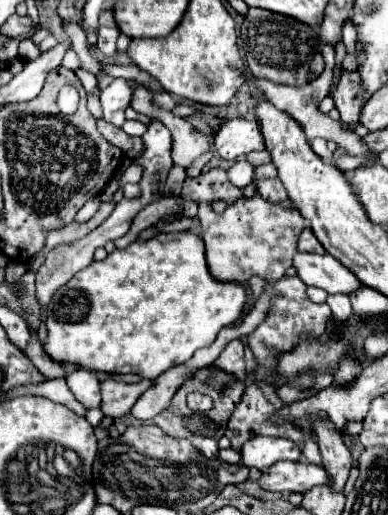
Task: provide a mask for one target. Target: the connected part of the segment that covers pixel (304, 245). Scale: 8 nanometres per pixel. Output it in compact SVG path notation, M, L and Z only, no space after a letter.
M309 226L303 228L301 236L299 236L299 242L297 242L297 250L299 252L315 252L315 254L321 254L325 252L325 248L321 246L321 242L313 236L313 230Z

